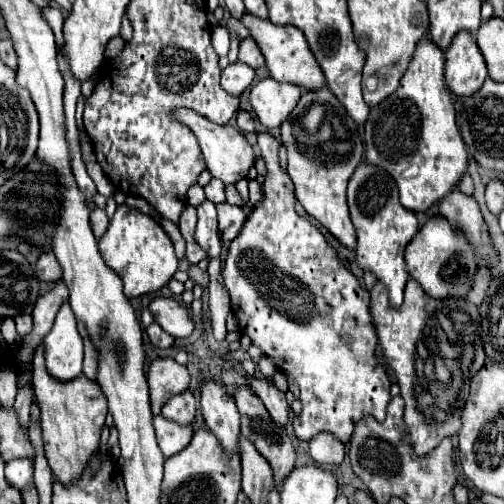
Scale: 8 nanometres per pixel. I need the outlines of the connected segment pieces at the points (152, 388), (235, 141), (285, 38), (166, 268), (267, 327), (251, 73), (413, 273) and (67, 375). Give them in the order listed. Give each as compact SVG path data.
M157 358L151 362L149 372L149 394L151 394L151 408L153 414L161 414L163 404L183 390L189 388L189 372L185 366L177 364L173 358Z
M187 108L175 110L173 118L179 120L179 122L183 122L185 126L189 126L189 130L195 134L195 138L201 144L201 150L203 150L203 156L205 156L205 162L207 162L207 170L213 174L213 178L219 178L225 184L235 184L237 180L247 178L247 174L249 174L251 166L255 164L257 156L255 156L251 144L247 142L247 138L243 136L243 132L239 132L231 124L219 126L219 124L207 120L205 116L197 114L193 110L187 110Z
M253 14L243 16L243 24L251 30L251 36L257 40L257 44L267 60L271 78L275 78L277 82L289 82L289 84L301 86L303 90L309 90L309 92L321 90L327 84L313 52L309 50L309 44L305 40L303 32L299 32L295 26L275 26L269 20L255 18Z
M119 206L109 222L107 232L99 240L99 254L105 264L123 280L123 292L127 298L137 298L161 290L177 270L177 256L173 242L165 230L147 214L135 208Z
M259 132L257 144L267 164L263 202L255 206L239 238L231 242L223 266L223 284L231 294L231 308L239 318L239 330L249 334L251 342L259 346L281 372L291 374L301 388L303 408L301 414L293 418L295 436L299 440L311 440L319 432L329 432L345 444L349 442L357 420L363 416L383 420L385 408L391 400L389 376L375 354L377 334L369 312L369 290L359 286L357 278L341 264L339 258L323 258L329 244L309 220L295 212L293 182L279 166L279 142L275 136Z
M233 62L229 64L223 74L221 74L221 86L229 92L229 94L235 94L235 96L241 96L243 90L253 82L255 78L255 70L243 62Z
M433 216L427 224L415 234L415 238L407 244L405 264L411 278L415 278L421 288L431 298L449 298L449 296L467 296L473 284L473 276L477 274L477 258L463 234L455 234L443 218Z
M63 304L51 332L43 338L45 368L59 382L69 382L81 374L83 340L75 326L69 304Z

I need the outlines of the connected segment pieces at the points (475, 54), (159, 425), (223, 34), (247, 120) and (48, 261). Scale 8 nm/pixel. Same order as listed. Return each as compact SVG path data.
M459 30L449 50L445 52L445 82L455 96L467 98L487 78L487 66L483 54L471 32Z
M155 416L153 426L155 426L155 434L157 434L157 444L159 444L165 458L175 456L193 438L193 426L175 424L163 416Z
M223 26L213 28L213 38L211 40L213 40L215 52L219 56L225 56L227 50L229 50L229 32L227 32L227 28L223 28Z
M239 110L239 114L237 114L237 126L239 126L239 130L243 130L243 132L255 132L255 120L253 120L251 112Z
M43 252L37 260L37 278L45 280L45 282L57 282L63 276L61 266L57 262L57 258L53 256L53 252Z

